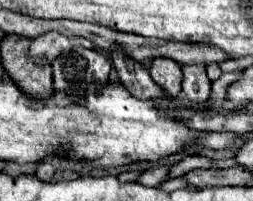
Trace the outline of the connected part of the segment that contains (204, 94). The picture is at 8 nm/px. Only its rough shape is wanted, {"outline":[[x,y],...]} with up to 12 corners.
{"outline":[[204,64],[184,66],[182,94],[190,104],[203,105],[211,81]]}

